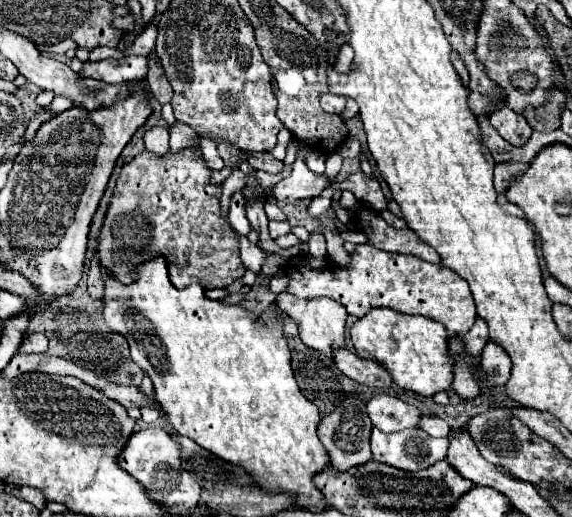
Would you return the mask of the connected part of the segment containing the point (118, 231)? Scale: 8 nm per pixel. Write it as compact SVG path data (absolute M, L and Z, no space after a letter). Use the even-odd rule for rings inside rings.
M193 147L181 149L177 153L153 155L151 151L141 151L129 163L123 165L115 193L107 211L107 217L99 235L99 259L101 265L119 277L119 281L131 279L131 269L139 265L139 261L151 259L155 253L163 253L169 261L169 277L171 283L179 289L199 281L205 289L229 287L237 277L243 277L245 265L239 259L239 235L227 219L221 215L221 185L211 183L213 169L207 167L203 155L199 155Z

